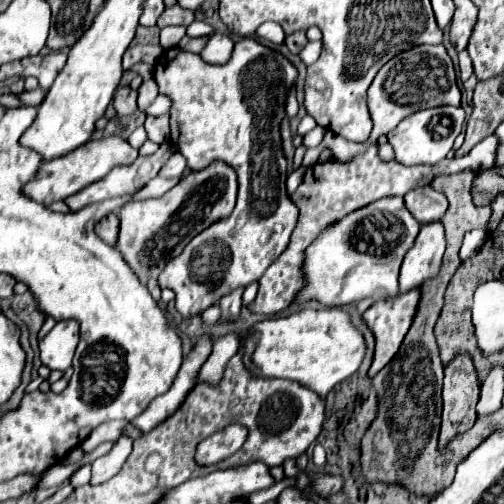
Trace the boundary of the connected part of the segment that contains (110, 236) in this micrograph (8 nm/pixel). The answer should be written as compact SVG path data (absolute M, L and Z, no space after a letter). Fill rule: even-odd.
M110 213L108 217L100 219L94 229L96 229L96 235L98 235L102 241L106 241L108 245L114 245L116 237L118 237L118 217L116 217L114 213Z

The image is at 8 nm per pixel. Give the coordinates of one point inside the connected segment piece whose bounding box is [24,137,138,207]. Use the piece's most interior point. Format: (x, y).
(55, 180)

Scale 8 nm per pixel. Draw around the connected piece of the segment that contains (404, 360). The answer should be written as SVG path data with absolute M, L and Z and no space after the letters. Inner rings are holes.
M456 173L456 175L438 176L430 183L432 189L446 195L450 207L440 219L446 229L446 251L440 273L434 279L424 281L420 309L416 319L400 347L400 353L372 379L378 391L378 417L370 425L368 433L362 439L362 471L368 483L390 481L404 485L410 493L436 495L446 489L456 473L456 465L472 451L472 429L456 436L444 449L438 449L440 435L440 413L442 413L442 377L444 367L438 355L438 345L434 339L434 325L444 305L444 291L460 267L458 251L466 231L480 227L486 229L490 219L490 207L476 207L472 203L472 179L477 173Z

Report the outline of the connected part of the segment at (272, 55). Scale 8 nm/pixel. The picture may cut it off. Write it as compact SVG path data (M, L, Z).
M242 37L236 41L232 57L224 65L204 63L196 53L176 51L176 47L166 49L154 69L154 81L158 85L158 93L168 95L172 101L170 107L170 127L172 127L172 143L180 147L180 153L186 157L187 165L193 171L199 171L216 160L226 161L234 167L238 175L238 199L234 211L212 223L208 229L198 233L180 257L168 261L164 271L160 273L160 287L168 287L176 293L176 309L182 317L192 317L218 303L218 299L232 289L246 287L252 281L258 281L272 261L286 249L290 233L298 219L298 209L290 201L286 193L286 175L288 163L282 155L280 147L280 119L284 115L284 99L292 83L298 79L296 67L280 53L274 51L252 37Z

